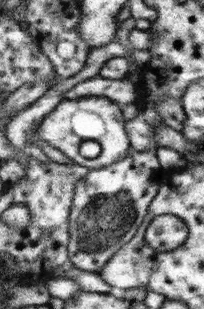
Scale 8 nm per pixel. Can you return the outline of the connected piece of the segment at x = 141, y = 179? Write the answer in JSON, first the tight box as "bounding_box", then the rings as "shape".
{"bounding_box":[68,148,176,273],"shape":[[[131,148],[129,155],[119,163],[90,169],[90,174],[83,177],[78,192],[74,195],[74,202],[70,211],[70,242],[68,252],[71,264],[83,271],[102,273],[102,269],[109,260],[124,246],[127,245],[142,227],[148,209],[154,197],[158,195],[162,185],[172,183],[176,179],[173,171],[165,169],[159,161],[157,149],[143,151]]]}

